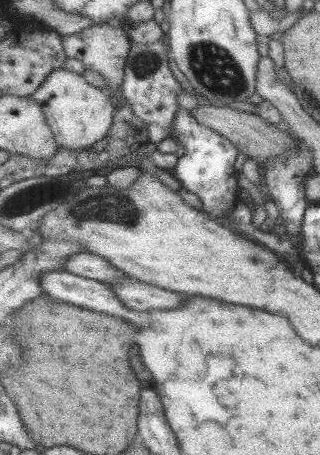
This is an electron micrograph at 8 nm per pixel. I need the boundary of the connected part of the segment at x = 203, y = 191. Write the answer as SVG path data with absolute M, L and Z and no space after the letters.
M180 109L172 120L171 136L185 149L173 166L172 176L179 182L182 191L188 191L201 200L201 210L211 219L227 224L236 202L238 172L234 169L234 158L239 150L225 137L198 124L186 109Z

